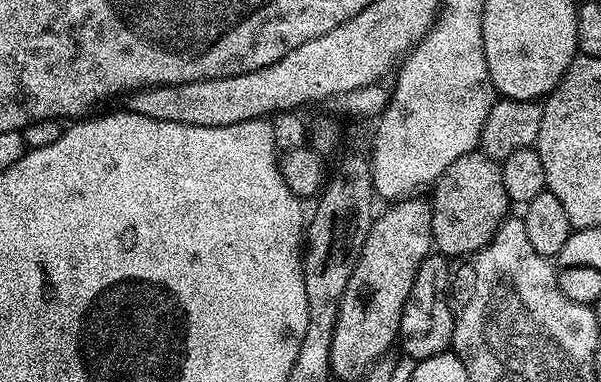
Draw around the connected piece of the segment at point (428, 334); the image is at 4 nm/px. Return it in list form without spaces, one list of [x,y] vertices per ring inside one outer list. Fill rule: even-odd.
[[[430,252],[423,264],[419,264],[419,272],[415,272],[415,284],[411,284],[407,304],[401,313],[399,346],[405,349],[402,351],[406,358],[430,358],[450,349],[455,310],[449,307],[449,265],[451,262],[446,255]]]

